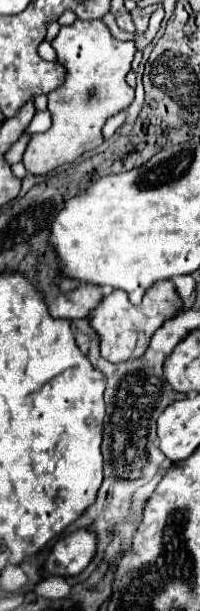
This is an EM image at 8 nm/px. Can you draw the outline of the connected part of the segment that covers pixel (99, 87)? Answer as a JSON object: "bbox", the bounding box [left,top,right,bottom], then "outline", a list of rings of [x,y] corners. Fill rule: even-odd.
{"bbox":[22,20,136,174],"outline":[[[76,20],[70,26],[62,26],[58,36],[52,40],[52,48],[58,54],[58,62],[62,66],[66,66],[68,74],[66,74],[66,82],[58,90],[48,94],[48,110],[52,114],[50,130],[46,130],[42,134],[34,134],[24,152],[22,162],[24,162],[26,170],[32,174],[48,174],[50,170],[54,170],[66,162],[74,162],[84,152],[100,146],[104,142],[104,136],[102,136],[104,122],[110,116],[114,116],[116,112],[128,108],[134,100],[134,88],[130,88],[126,84],[126,74],[130,72],[130,64],[132,64],[136,46],[134,46],[134,42],[116,40],[102,20]]]}

